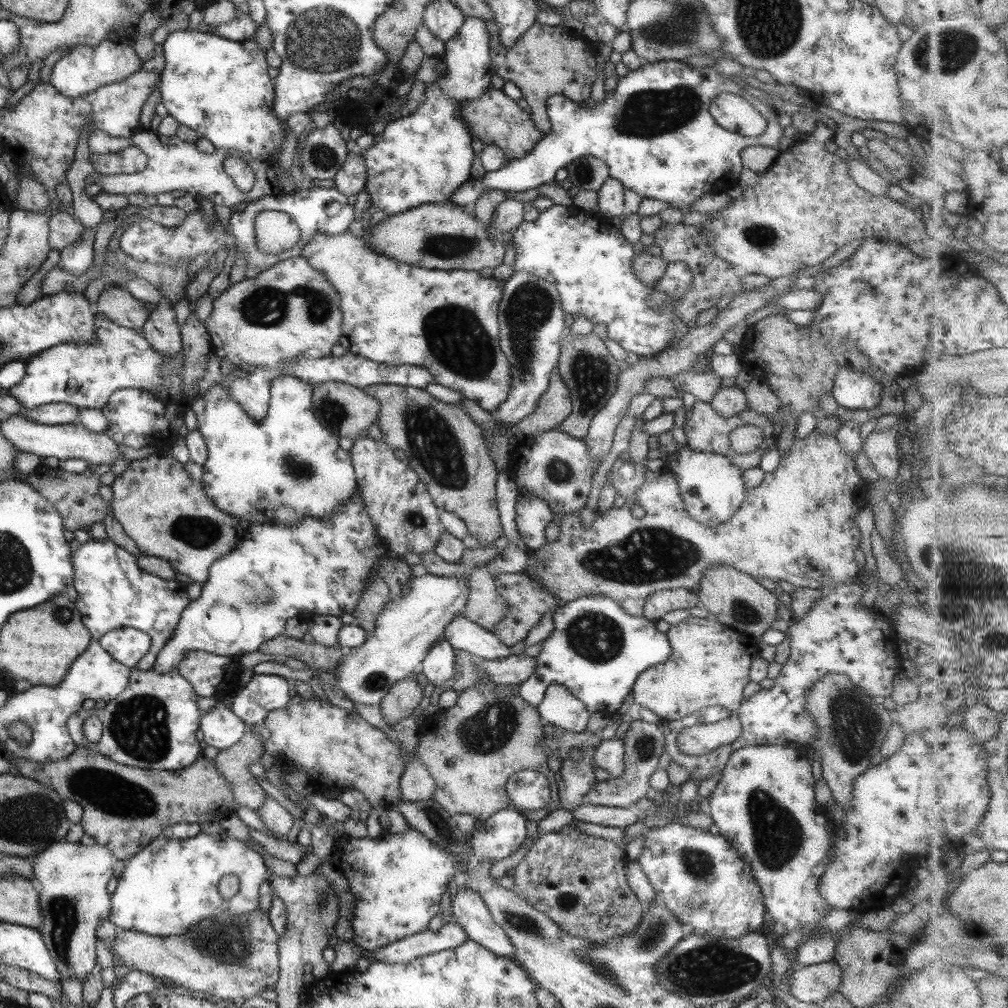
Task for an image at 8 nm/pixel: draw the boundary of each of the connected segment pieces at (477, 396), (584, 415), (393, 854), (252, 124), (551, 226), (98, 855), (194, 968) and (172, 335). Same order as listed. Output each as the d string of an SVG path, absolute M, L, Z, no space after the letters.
M347 232L327 236L326 234L316 234L310 238L310 241L303 247L300 254L305 257L309 264L322 272L326 279L333 285L340 298L341 309L341 336L339 344L353 355L363 356L373 362L387 364L389 366L401 366L407 364L410 366L420 366L424 368L430 376L432 382L440 384L453 392L458 392L463 399L476 402L485 412L494 412L500 402L503 402L510 391L510 366L505 355L501 352L498 340L497 315L498 304L502 297L503 281L495 279L493 276L484 278L479 271L466 271L465 269L429 269L420 266L411 266L410 264L401 264L395 262L382 254L377 254L372 248L366 246L366 242L361 237L351 236Z
M595 331L579 336L569 333L560 339L560 353L555 370L569 391L572 409L552 430L583 440L591 418L606 405L607 399L615 392L619 363L609 354Z
M409 826L403 832L393 834L381 830L376 837L350 837L341 834L335 841L332 860L338 870L342 871L348 881L349 890L354 896L354 907L350 910L350 930L352 941L363 950L375 950L386 944L401 940L412 934L427 930L429 920L439 913L439 900L444 886L460 872L462 860L455 855L444 852L433 841Z
M196 29L175 30L171 32L162 46L164 54L163 71L159 74L159 92L161 104L167 114L177 122L195 131L199 137L206 138L214 150L226 154L223 159L223 171L233 182L233 186L245 192L254 184L254 175L245 156L257 161L259 156L270 159L274 152L280 151L285 138L286 123L273 116L274 89L267 75L265 52L253 40L237 42L224 40L219 36L201 33Z
M551 204L542 210L538 217L531 222L521 221L512 231L512 244L515 249L515 259L512 270L524 270L537 278L542 278L555 286L560 298L560 307L564 314L569 314L573 319L583 316L591 321L594 327L603 325L606 336L617 342L630 358L635 356L649 356L666 348L666 342L672 335L674 306L665 308L650 307L646 303L646 296L652 292L661 292L670 302L677 300L685 294L691 286L692 274L689 267L681 261L670 262L666 266L663 278L652 285L643 285L632 273L631 260L635 254L645 252L651 256L658 256L660 248L655 244L642 245L639 241L635 244L629 242L621 233L618 233L608 219L599 213L586 212L574 204L561 206Z
M65 838L58 840L57 842L51 843L49 846L46 846L43 850L39 851L37 854L30 856L28 860L31 863L32 868L32 880L35 885L38 887L37 891L39 892L39 905L40 905L40 915L41 915L41 924L38 928L40 935L42 936L42 941L44 942L45 948L47 948L49 956L53 959L55 966L57 967L57 972L60 974L61 979L66 978L76 978L81 984L84 976L92 969L92 966L96 962L95 958L95 930L99 926L101 920L105 920L109 916L110 911L110 898L111 895L105 891L105 885L109 882L109 878L112 876L113 865L115 858L112 854L100 844L95 843L91 846L83 846L79 842L69 843L65 841Z
M256 908L249 914L220 912L194 924L190 930L165 938L123 930L115 936L111 950L130 970L163 976L189 992L216 996L225 1003L238 1003L259 996L264 988L272 988L277 982L278 939L268 914Z
M161 297L138 331L155 351L170 358L180 352L179 327L175 322L175 314L168 300Z

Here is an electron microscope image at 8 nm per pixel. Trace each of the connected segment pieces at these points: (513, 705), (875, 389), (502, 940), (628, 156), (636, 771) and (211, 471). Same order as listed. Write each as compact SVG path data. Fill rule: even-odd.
M481 677L478 683L466 688L458 694L453 706L443 709L443 714L439 720L433 720L427 724L426 735L421 734L418 741L416 755L418 759L425 763L428 778L435 781L435 788L431 800L438 803L451 816L459 814L469 814L475 820L484 819L494 812L503 808L510 808L509 800L505 794L505 785L508 776L517 771L533 770L542 774L549 783L550 802L539 809L523 809L520 814L525 819L538 821L548 812L559 809L558 785L555 783L555 773L548 769L544 752L538 746L542 739L543 720L540 718L536 707L527 704L516 691L505 688L505 685L498 685L485 677Z
M850 369L838 370L832 385L835 402L850 411L876 407L881 393L882 388L876 377L867 378L866 374Z
M459 886L451 901L456 923L465 931L466 938L497 956L513 958L515 947L503 929L493 922L480 894Z
M682 61L643 62L639 69L628 71L625 76L618 78L613 92L605 95L604 100L594 108L573 103L561 95L549 96L546 101L546 116L550 123L550 131L545 133L525 156L509 160L508 164L504 164L499 170L487 171L481 178L463 182L457 190L453 190L447 201L469 209L485 191L523 192L541 188L548 183L552 184L555 172L564 168L568 162L589 155L602 160L608 166L609 177L615 178L623 188L633 190L645 198L667 201L671 207L684 213L703 194L723 192L737 185L742 168L740 150L744 146L757 145L778 149L779 138L788 133L779 126L773 110L769 110L760 100L744 92L729 78L717 74L713 68L695 67ZM720 92L742 97L765 118L768 131L763 132L761 136L744 137L719 127L709 115L707 108Z
M633 721L622 738L624 744L623 768L618 777L604 781L597 781L595 786L583 797L583 805L599 805L606 807L630 808L645 797L649 790L649 777L658 768L661 752L663 752L663 734L657 728L656 723L645 721Z
M283 375L271 379L269 386L268 411L266 417L259 421L249 418L219 381L190 404L189 408L196 418L196 429L206 444L206 459L200 478L204 493L219 511L229 517L245 518L249 524L271 524L274 521L273 511L280 506L286 506L303 517L329 517L356 492L350 454L339 446L338 436L327 432L312 413L314 385L294 376Z

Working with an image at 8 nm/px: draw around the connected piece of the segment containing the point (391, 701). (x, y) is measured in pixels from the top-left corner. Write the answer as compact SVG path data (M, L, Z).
M412 672L407 678L396 682L378 702L380 713L389 727L413 714L423 697L422 689Z

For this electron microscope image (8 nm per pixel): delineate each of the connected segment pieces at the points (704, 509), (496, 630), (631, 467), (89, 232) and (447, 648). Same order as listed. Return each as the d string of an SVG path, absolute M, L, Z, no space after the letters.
M687 446L677 448L675 456L675 460L664 460L664 465L676 478L679 498L683 501L687 515L699 525L709 528L731 519L747 491L741 479L742 470L724 456L697 452Z
M512 572L499 574L494 579L494 583L501 598L505 598L505 602L508 603L508 612L506 612L503 620L493 627L492 633L509 648L512 644L524 640L525 636L527 636L527 631L537 624L541 614L546 610L558 608L554 596L549 596L543 590L543 586L537 586L535 582L531 582L524 572L519 574L513 574Z
M624 456L617 458L612 464L609 480L617 496L622 496L625 501L630 501L635 494L638 484L644 477L646 467L643 462L635 464L627 460Z
M84 228L80 240L60 251L57 266L73 276L83 274L93 260L93 235L95 228Z
M440 638L421 662L421 671L429 684L439 688L443 682L451 679L454 673L455 650L444 639Z

